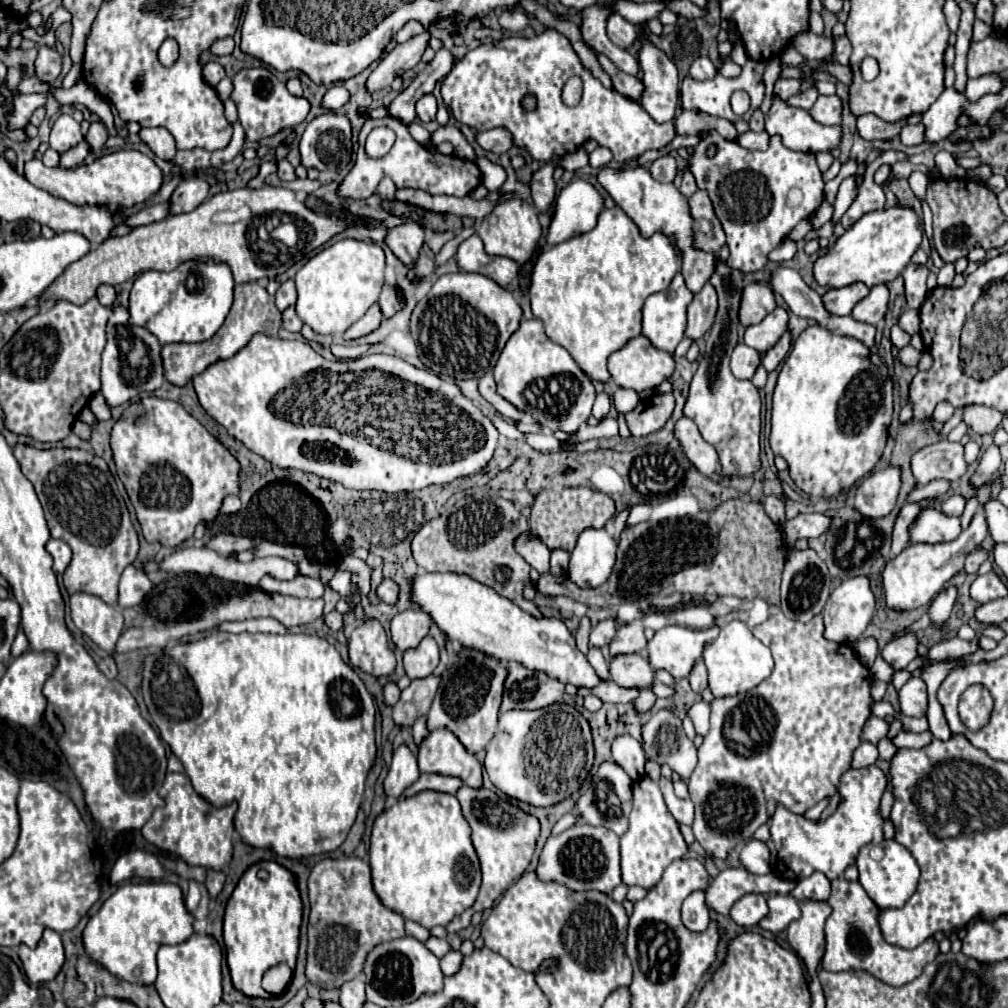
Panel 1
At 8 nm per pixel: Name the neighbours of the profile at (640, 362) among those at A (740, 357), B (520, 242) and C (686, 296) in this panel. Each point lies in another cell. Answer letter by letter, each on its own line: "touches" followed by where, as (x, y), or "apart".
A: apart
B: apart
C: touches (654, 346)

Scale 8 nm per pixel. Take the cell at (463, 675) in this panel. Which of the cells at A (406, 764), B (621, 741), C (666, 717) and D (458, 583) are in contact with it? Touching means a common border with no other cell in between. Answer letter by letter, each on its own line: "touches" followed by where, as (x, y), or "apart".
A: apart
B: apart
C: apart
D: touches (483, 651)

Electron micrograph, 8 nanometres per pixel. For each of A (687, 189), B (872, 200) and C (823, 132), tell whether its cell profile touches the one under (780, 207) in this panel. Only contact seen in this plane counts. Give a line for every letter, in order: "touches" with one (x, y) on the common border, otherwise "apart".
A: touches (693, 178)
B: apart
C: touches (791, 148)

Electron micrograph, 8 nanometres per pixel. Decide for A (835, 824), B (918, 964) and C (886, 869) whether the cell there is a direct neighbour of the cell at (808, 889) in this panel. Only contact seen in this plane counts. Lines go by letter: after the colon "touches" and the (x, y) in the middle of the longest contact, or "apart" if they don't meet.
A: touches (814, 872)
B: touches (830, 891)
C: apart

